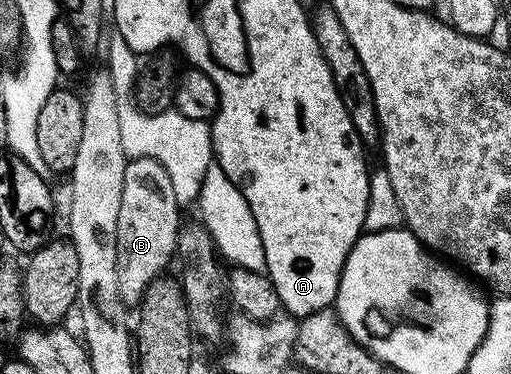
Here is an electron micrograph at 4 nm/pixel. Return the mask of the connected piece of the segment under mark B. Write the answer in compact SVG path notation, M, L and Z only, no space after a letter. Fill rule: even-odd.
M129 159L123 173L123 198L119 201L117 226L117 277L122 304L140 304L151 281L166 270L177 255L177 238L183 222L183 207L175 199L167 169L155 159Z

